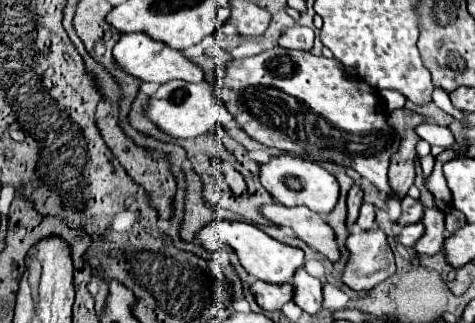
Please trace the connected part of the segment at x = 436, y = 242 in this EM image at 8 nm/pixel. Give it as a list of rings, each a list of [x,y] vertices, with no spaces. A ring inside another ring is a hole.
[[[433,206],[427,208],[423,214],[423,224],[425,224],[425,234],[423,238],[415,244],[419,256],[427,256],[427,254],[437,254],[439,250],[443,250],[443,242],[445,242],[445,214]]]

